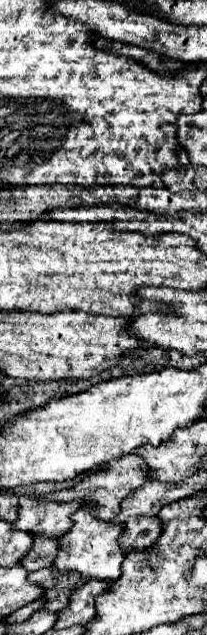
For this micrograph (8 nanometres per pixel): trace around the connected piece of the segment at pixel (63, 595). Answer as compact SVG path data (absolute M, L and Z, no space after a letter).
M47 566L31 572L35 582L43 582L45 588L47 610L62 610L70 601L70 595L83 584L81 574L75 570L57 570L55 566Z

